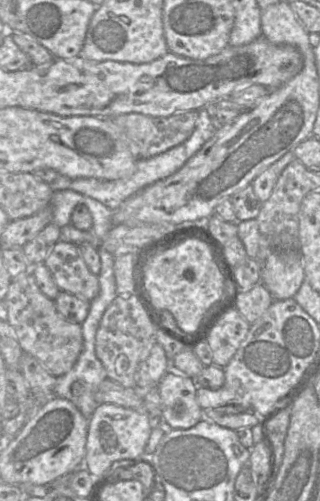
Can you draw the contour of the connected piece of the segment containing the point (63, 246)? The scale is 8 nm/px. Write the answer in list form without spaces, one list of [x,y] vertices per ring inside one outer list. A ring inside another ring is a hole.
[[[58,241],[44,264],[60,291],[75,295],[87,302],[91,302],[98,296],[98,275],[89,270],[78,245]]]

